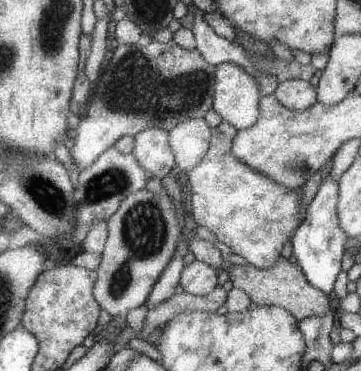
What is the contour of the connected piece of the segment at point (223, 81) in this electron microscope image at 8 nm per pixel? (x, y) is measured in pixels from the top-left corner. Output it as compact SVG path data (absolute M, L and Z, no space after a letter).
M229 62L216 65L215 95L212 97L212 108L218 113L223 122L229 123L236 130L242 130L253 125L258 120L260 85L256 78L246 72L241 66Z

